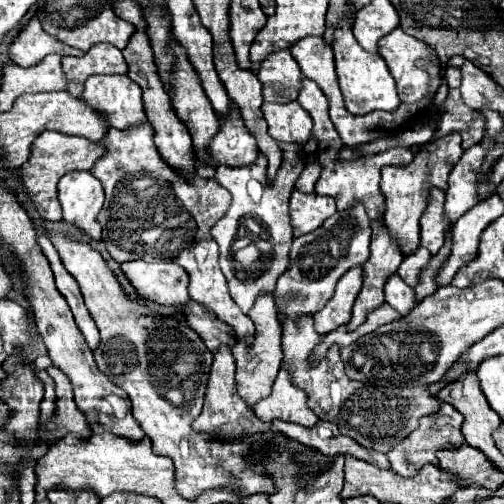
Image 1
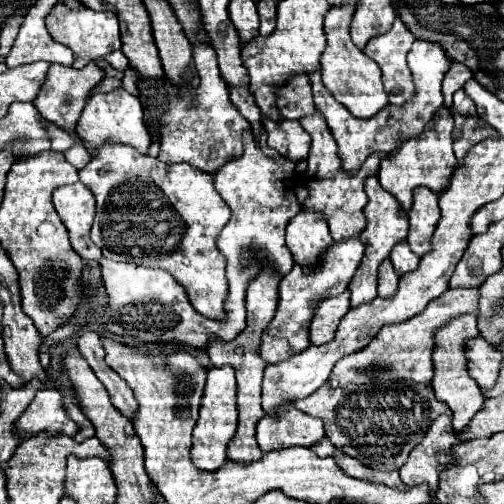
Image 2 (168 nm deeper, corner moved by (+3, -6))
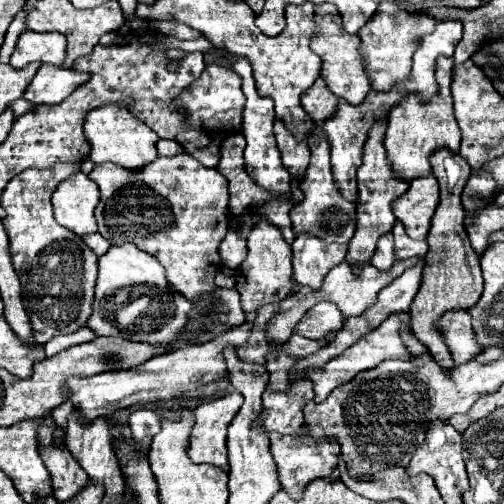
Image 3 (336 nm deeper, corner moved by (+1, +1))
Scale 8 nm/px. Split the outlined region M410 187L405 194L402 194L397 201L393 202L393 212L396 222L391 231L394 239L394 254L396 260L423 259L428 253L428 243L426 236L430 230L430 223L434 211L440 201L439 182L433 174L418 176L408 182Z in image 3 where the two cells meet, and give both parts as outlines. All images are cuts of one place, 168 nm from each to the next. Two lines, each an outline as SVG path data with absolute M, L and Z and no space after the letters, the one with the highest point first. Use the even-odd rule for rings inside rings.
M430 173L426 176L418 176L417 179L412 179L408 183L410 187L406 193L393 202L394 216L402 222L408 237L412 240L426 241L432 216L434 216L434 211L438 207L438 201L440 201L439 182Z
M396 219L391 231L394 239L394 254L396 260L423 259L428 253L428 243L426 241L412 240L406 234L404 226L400 220Z

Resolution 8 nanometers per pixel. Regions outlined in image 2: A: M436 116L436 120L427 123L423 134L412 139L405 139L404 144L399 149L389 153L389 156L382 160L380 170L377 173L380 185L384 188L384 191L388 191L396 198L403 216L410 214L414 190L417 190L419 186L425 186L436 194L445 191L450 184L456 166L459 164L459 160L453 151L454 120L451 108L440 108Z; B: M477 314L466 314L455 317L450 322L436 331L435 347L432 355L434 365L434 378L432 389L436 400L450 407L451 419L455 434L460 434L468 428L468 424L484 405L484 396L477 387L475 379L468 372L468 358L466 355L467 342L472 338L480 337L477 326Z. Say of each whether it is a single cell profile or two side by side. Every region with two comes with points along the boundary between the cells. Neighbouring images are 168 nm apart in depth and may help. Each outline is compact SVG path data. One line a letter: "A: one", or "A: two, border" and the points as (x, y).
A: one
B: one

